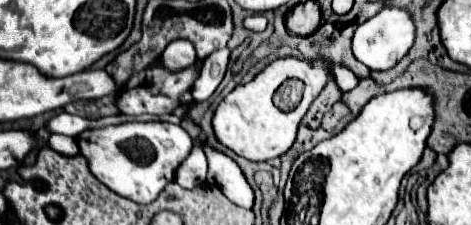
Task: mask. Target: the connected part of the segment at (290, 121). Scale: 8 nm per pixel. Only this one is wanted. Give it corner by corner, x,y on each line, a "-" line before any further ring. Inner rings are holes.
299,57
275,59
253,81
249,81
247,85
235,87
219,103
219,107
215,109
215,117
213,117
213,129
215,129
217,139
223,145
227,145
229,149
233,149
237,155
251,159
251,161
267,161
273,157
281,157
295,143
297,129
299,129
303,117
307,115
309,107
313,105
313,101
319,97
319,93
327,87
327,83
331,79
337,83
337,87
343,93
347,93
359,85
359,77
343,63
327,63
323,57
315,57
311,61
305,61
-
299,79
307,79
305,95
303,95
305,85
-
301,97
303,97
303,101
301,101
-
283,111
289,111
289,113
283,113

